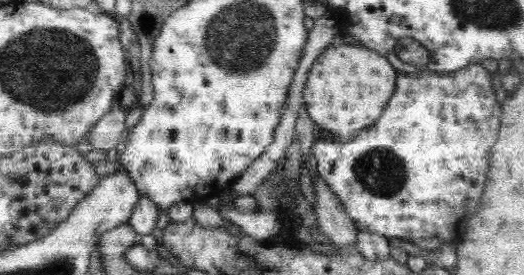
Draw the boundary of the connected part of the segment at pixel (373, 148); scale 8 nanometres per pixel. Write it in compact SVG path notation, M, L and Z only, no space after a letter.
M479 63L465 66L463 69L451 73L437 73L425 68L414 74L399 74L399 77L396 77L395 93L382 111L383 115L375 123L359 130L355 137L348 142L321 139L312 145L311 154L317 161L317 175L340 199L346 214L351 218L358 231L375 232L385 236L391 242L396 242L399 238L405 239L423 249L437 249L445 244L457 245L459 243L464 236L463 233L467 231L465 223L471 219L471 215L475 213L475 209L481 201L481 195L485 189L485 179L487 179L490 167L492 149L498 139L502 109L495 98L491 81L489 72Z

